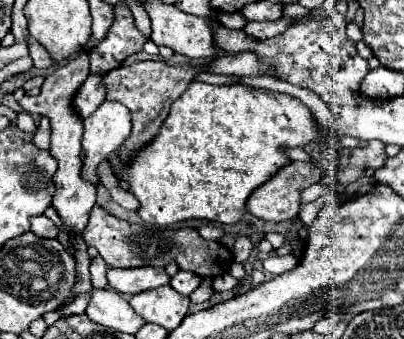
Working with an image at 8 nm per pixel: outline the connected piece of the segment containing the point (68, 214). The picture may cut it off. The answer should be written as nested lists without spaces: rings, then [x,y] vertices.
[[[81,52],[77,58],[69,60],[65,66],[57,68],[52,74],[48,75],[41,86],[41,94],[35,98],[25,96],[19,104],[27,112],[37,112],[43,114],[50,120],[51,125],[51,156],[59,162],[59,168],[55,172],[55,198],[53,206],[57,214],[63,220],[63,226],[67,232],[83,232],[87,224],[89,210],[95,206],[95,186],[87,184],[81,176],[81,136],[83,136],[83,118],[71,108],[71,100],[75,98],[75,92],[79,90],[79,84],[89,76],[89,54]]]

